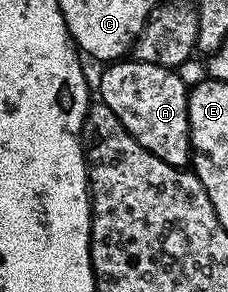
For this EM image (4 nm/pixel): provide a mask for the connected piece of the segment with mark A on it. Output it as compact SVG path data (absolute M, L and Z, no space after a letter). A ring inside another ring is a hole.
M133 58L110 62L103 68L106 69L98 80L98 88L96 84L97 95L98 92L102 95L99 96L101 103L106 104L108 110L116 114L116 118L120 118L124 130L128 130L128 134L132 134L132 138L136 138L136 142L140 142L144 150L156 154L156 158L168 162L168 166L186 168L192 160L188 126L188 84L178 77L179 73L164 66L156 66L152 62L140 62Z

